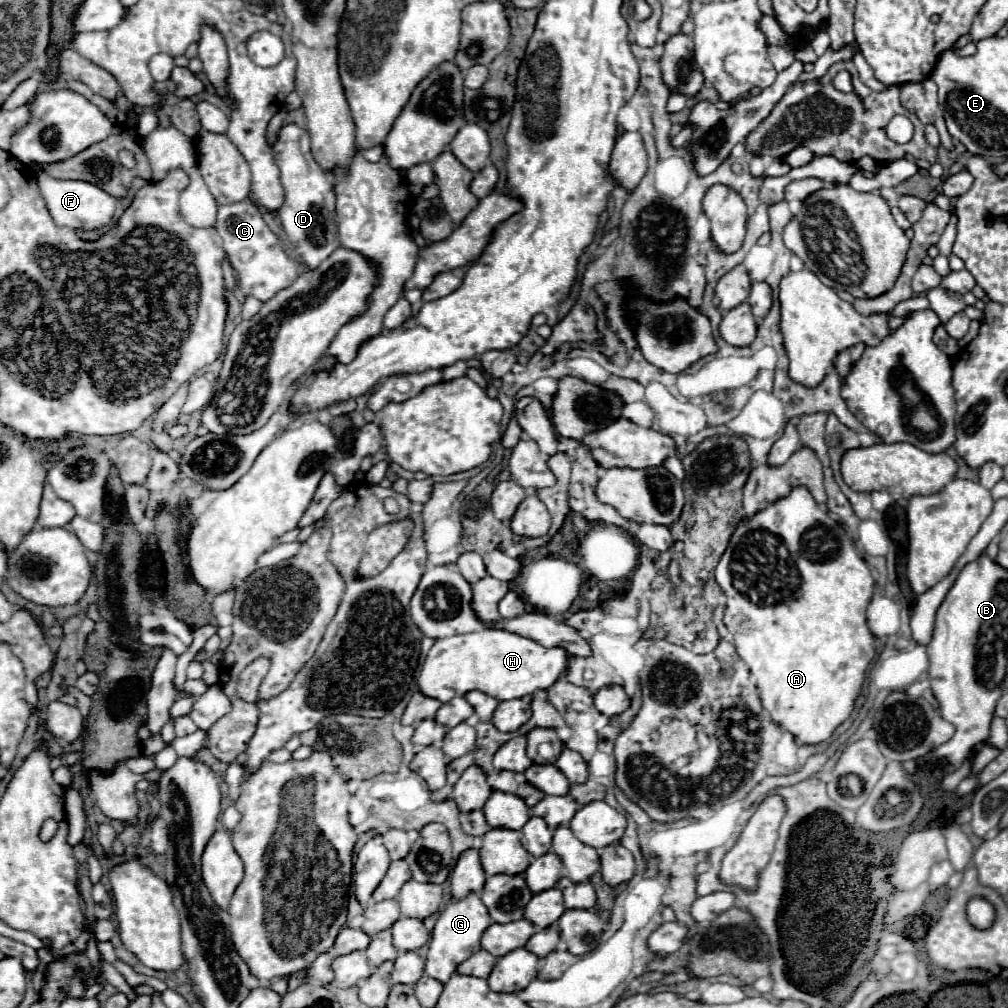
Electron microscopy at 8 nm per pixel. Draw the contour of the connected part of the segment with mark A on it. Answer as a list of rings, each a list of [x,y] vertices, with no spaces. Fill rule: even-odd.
[[[797,486],[787,496],[779,498],[771,504],[765,504],[757,514],[753,514],[747,520],[741,520],[735,526],[735,532],[729,540],[729,546],[723,552],[723,556],[721,556],[721,560],[715,568],[715,582],[721,586],[721,590],[727,596],[727,608],[725,608],[723,622],[725,622],[727,630],[733,634],[737,654],[739,654],[741,662],[749,668],[755,688],[761,690],[760,701],[763,702],[763,708],[765,708],[763,714],[767,718],[771,718],[773,722],[781,724],[783,728],[787,728],[803,744],[821,744],[821,742],[829,740],[829,736],[835,732],[835,728],[851,716],[853,702],[861,692],[867,666],[869,666],[871,658],[875,656],[875,648],[873,648],[875,636],[869,632],[867,618],[865,618],[867,604],[873,596],[875,580],[873,580],[871,570],[865,564],[865,560],[861,560],[857,556],[857,552],[853,548],[853,542],[847,536],[847,532],[843,530],[843,526],[839,522],[835,522],[831,516],[827,516],[825,510],[821,510],[821,506],[813,500],[811,492],[805,486]]]

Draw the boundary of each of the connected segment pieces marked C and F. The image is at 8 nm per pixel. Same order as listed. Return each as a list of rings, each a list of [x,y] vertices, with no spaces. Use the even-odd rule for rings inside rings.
[[[243,200],[243,202],[219,206],[215,228],[219,230],[219,234],[223,238],[225,252],[229,252],[231,264],[239,274],[241,290],[247,296],[255,296],[257,300],[267,302],[279,290],[283,290],[283,286],[289,286],[299,276],[297,262],[285,254],[279,240],[275,238],[275,234],[263,220],[261,210],[253,202]],[[247,252],[251,252],[251,254],[247,254]],[[247,258],[251,258],[251,262],[255,262],[255,266],[247,266]]]
[[[43,172],[37,174],[37,184],[47,202],[47,210],[53,216],[57,226],[67,226],[67,228],[75,228],[75,230],[77,228],[95,230],[95,228],[107,226],[113,218],[117,200],[111,194],[97,188],[95,184],[81,182],[81,180],[55,180]]]

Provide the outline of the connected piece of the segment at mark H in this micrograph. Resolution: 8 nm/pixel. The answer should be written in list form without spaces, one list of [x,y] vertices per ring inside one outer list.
[[[489,628],[435,640],[423,662],[417,686],[421,694],[439,702],[447,702],[453,696],[463,696],[471,690],[485,692],[497,700],[511,700],[531,696],[535,690],[547,690],[557,682],[565,668],[567,652],[563,648],[545,648],[517,634]]]

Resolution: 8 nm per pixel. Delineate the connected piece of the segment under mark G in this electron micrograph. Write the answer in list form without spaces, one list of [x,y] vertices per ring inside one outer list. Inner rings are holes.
[[[471,892],[467,898],[463,900],[457,900],[457,902],[451,902],[437,918],[437,924],[431,932],[431,942],[429,942],[429,952],[427,952],[427,958],[425,958],[425,974],[447,984],[449,982],[449,976],[457,970],[457,966],[467,960],[473,952],[477,952],[481,946],[479,946],[479,940],[483,936],[483,932],[491,926],[491,916],[487,914],[487,908],[483,906],[481,898]]]

